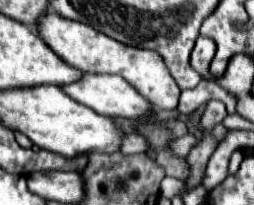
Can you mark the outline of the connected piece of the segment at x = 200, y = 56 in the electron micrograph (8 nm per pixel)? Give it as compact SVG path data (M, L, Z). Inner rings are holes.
M200 36L196 40L196 46L192 50L192 58L190 58L192 66L196 72L200 72L204 78L208 78L208 64L210 64L210 52L204 52L204 36Z

